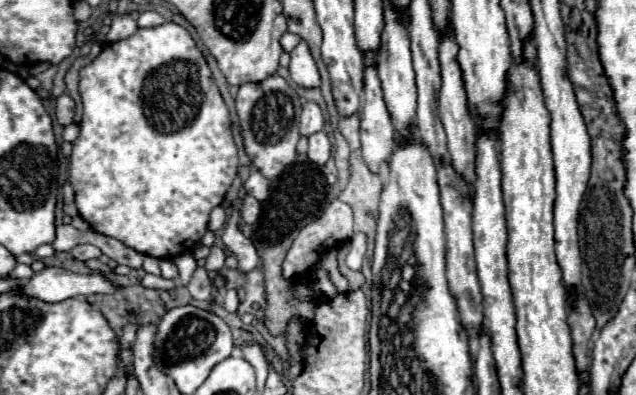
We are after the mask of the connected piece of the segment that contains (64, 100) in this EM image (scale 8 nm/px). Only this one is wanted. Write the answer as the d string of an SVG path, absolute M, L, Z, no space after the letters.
M67 94L57 98L57 112L55 112L55 116L57 116L57 122L61 126L69 126L73 122L73 108L75 108L75 104L73 104L73 100Z

